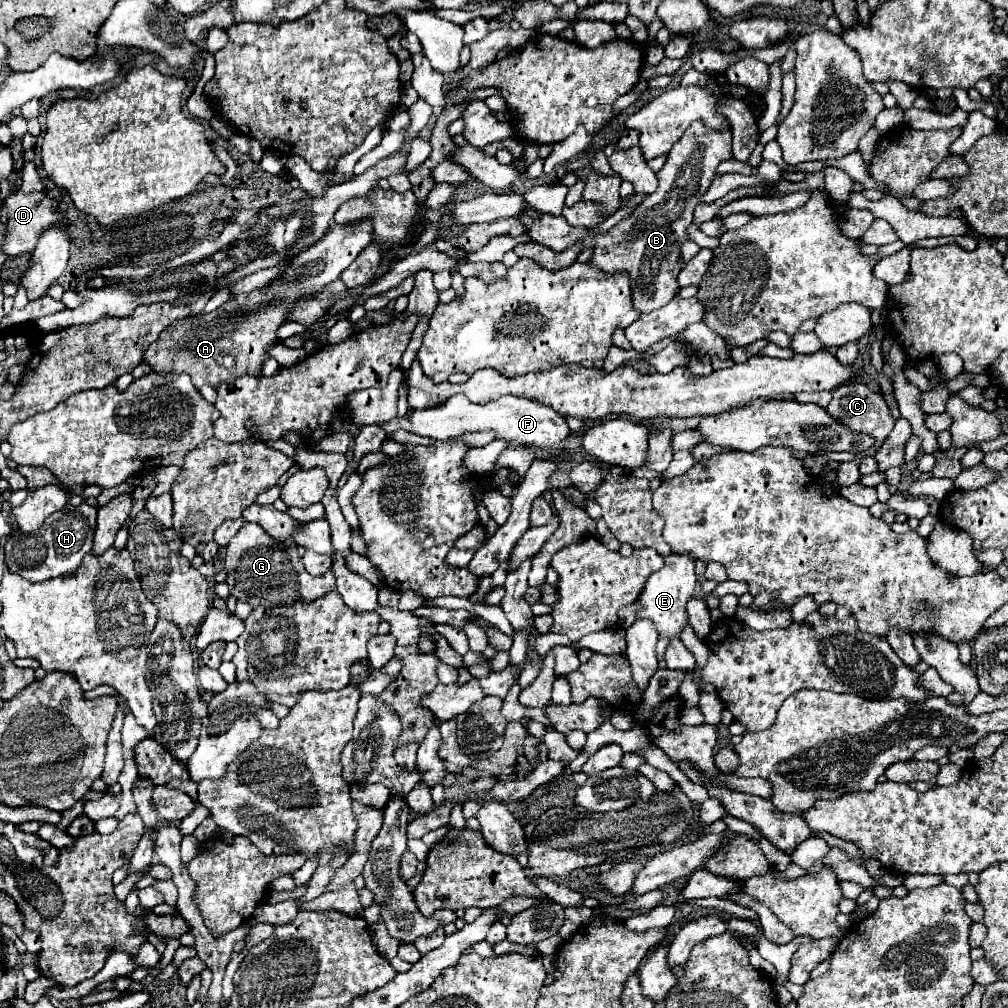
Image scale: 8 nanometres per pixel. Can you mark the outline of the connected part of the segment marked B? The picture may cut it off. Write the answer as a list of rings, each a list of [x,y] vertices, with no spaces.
[[[726,119],[726,127],[722,131],[710,131],[702,127],[702,123],[692,123],[690,131],[682,135],[682,139],[670,149],[664,167],[656,173],[658,189],[644,199],[644,203],[628,217],[622,219],[608,233],[594,235],[586,227],[572,227],[566,223],[562,215],[542,213],[534,207],[526,211],[526,215],[516,215],[516,219],[524,225],[530,239],[552,251],[562,251],[582,241],[584,247],[594,247],[590,263],[600,267],[609,275],[620,272],[630,273],[632,279],[632,295],[634,307],[640,313],[648,313],[666,305],[678,293],[676,277],[680,273],[680,247],[688,241],[686,229],[692,223],[694,209],[700,203],[702,195],[708,191],[712,179],[716,177],[716,167],[722,161],[732,159],[732,131],[730,121]]]

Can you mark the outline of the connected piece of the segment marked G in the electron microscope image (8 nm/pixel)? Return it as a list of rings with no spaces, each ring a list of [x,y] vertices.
[[[244,523],[238,535],[234,535],[226,551],[224,569],[228,571],[230,593],[238,601],[244,601],[252,607],[290,605],[298,597],[302,597],[304,601],[310,601],[310,599],[322,597],[324,591],[334,587],[334,575],[331,570],[320,577],[312,577],[300,561],[296,543],[292,539],[274,541],[262,527],[258,527],[258,523]]]

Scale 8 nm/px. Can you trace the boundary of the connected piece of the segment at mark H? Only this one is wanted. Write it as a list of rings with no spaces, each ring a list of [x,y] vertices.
[[[80,503],[74,509],[66,507],[62,511],[56,511],[34,533],[10,535],[10,539],[4,545],[10,571],[16,571],[28,577],[30,581],[48,581],[66,573],[74,573],[74,569],[82,563],[82,557],[92,551],[96,513],[98,509],[94,505]]]

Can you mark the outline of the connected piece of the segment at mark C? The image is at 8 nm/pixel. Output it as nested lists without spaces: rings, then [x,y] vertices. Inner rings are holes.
[[[864,383],[838,387],[826,411],[846,427],[866,433],[878,443],[884,443],[886,435],[890,435],[894,427],[894,419],[884,397]]]

